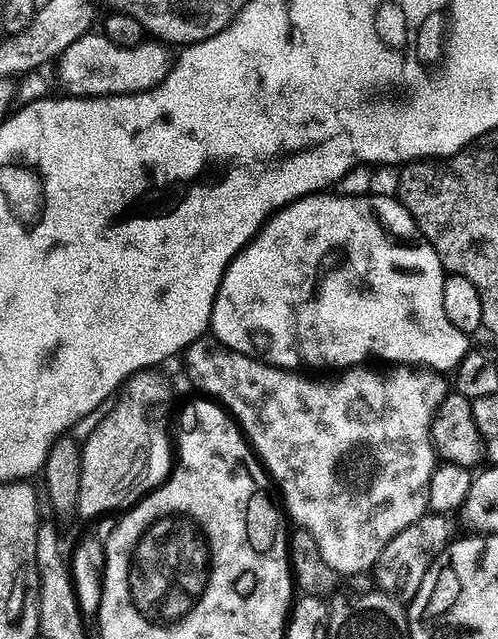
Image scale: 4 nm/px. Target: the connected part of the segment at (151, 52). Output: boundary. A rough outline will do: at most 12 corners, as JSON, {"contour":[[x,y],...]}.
{"contour":[[87,33],[58,58],[74,97],[147,93],[174,66],[155,39]]}

